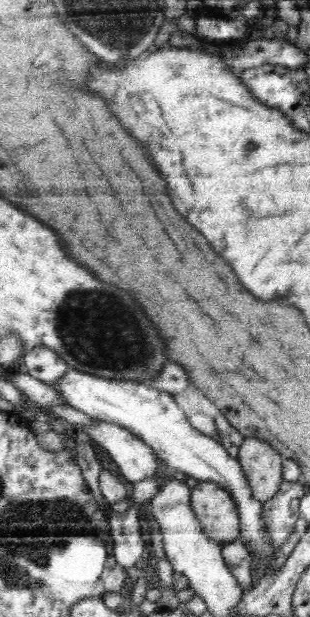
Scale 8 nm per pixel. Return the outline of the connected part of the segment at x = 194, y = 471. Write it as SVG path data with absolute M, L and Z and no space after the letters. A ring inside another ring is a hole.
M72 368L59 380L58 383L52 383L51 387L64 398L69 407L83 411L102 422L113 423L130 430L155 451L158 459L164 462L168 469L178 469L180 475L218 483L224 490L228 490L236 502L242 521L242 541L246 545L254 545L266 561L276 558L271 536L266 537L267 524L266 519L263 519L263 504L252 495L250 483L244 476L240 461L232 458L218 440L192 427L174 397L144 383L96 377Z

